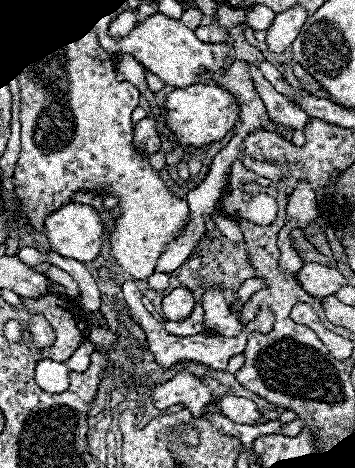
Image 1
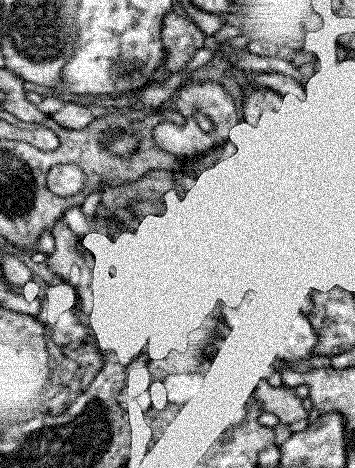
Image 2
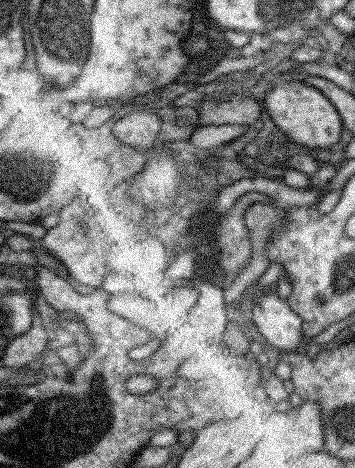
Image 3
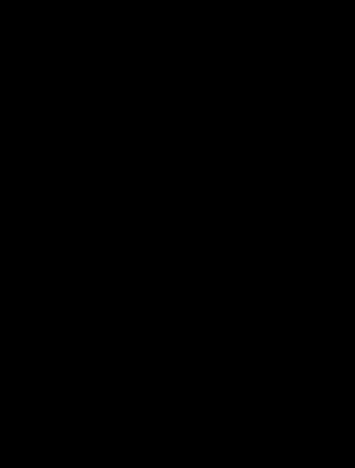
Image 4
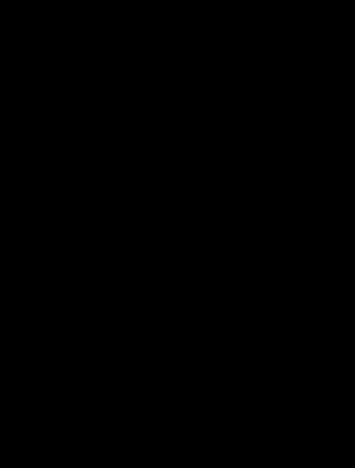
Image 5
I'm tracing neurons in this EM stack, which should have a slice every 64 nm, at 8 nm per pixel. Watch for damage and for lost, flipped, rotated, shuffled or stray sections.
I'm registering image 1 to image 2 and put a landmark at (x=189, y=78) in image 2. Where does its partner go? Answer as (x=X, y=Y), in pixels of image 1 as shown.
(x=296, y=158)

